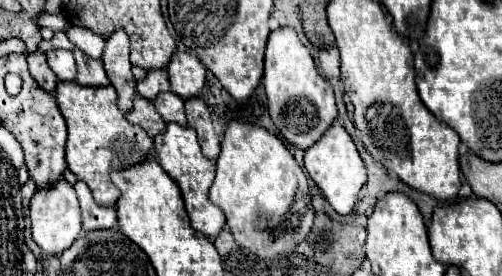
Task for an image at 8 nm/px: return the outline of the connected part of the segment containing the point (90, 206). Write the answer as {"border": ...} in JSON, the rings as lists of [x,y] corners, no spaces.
{"border":[[[76,181],[74,189],[78,193],[78,201],[80,201],[80,207],[82,207],[84,231],[116,227],[116,209],[114,207],[98,205],[92,197],[92,191],[88,189],[88,185],[84,181]]]}

